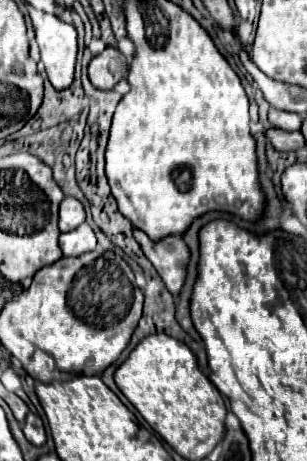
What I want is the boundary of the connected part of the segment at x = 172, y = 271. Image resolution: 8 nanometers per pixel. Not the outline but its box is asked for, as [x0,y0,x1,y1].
[134,230,190,298]

